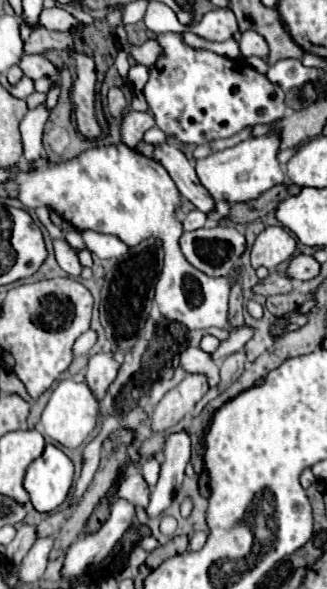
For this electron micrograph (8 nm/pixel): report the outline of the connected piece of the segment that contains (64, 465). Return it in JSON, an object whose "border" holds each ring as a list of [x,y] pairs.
{"border":[[[46,445],[44,453],[30,463],[24,489],[36,511],[52,513],[68,495],[74,479],[72,461],[54,445]]]}

